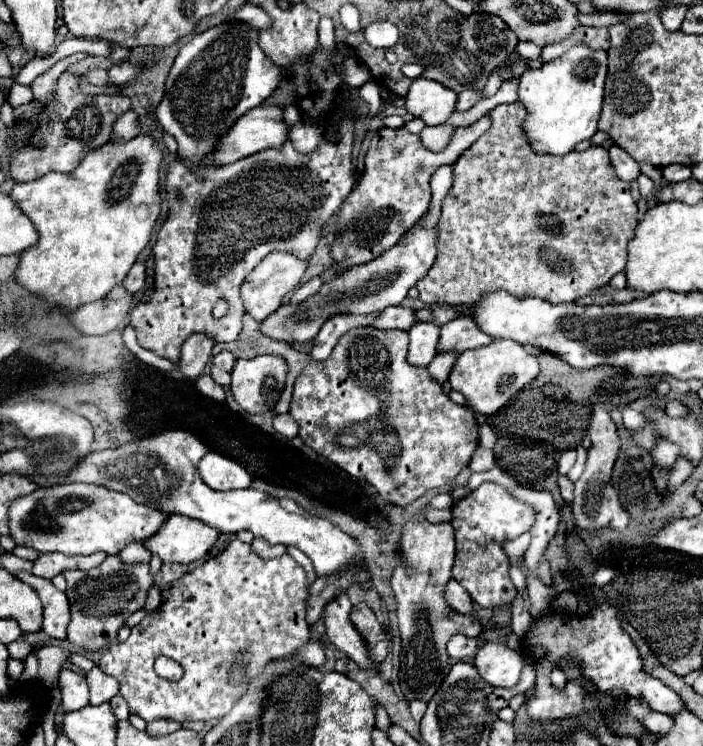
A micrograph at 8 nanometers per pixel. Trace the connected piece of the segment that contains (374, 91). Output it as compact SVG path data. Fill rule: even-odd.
M366 82L366 84L358 90L358 96L372 106L372 112L378 110L378 106L380 106L380 88L378 88L376 82Z

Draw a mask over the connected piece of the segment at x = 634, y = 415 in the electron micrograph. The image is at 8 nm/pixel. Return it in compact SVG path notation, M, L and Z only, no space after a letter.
M630 407L622 410L622 418L624 418L624 426L626 426L626 428L636 428L636 426L640 426L640 424L644 422L644 416L642 416L640 412L632 410Z

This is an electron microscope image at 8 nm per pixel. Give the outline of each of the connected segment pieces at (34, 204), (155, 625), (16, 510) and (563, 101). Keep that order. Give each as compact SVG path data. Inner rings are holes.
M140 134L128 142L106 142L100 150L90 152L74 172L44 174L32 182L16 182L10 198L32 220L40 240L36 246L20 254L16 280L34 294L46 296L50 304L60 304L68 310L86 302L102 300L136 262L138 254L150 242L150 234L160 216L160 164L162 152L152 136Z
M238 538L228 544L220 554L210 556L202 566L178 578L172 586L172 594L156 610L148 612L146 618L132 628L126 642L110 646L98 668L114 676L120 682L120 694L130 706L130 714L140 716L146 724L152 720L214 720L224 716L234 702L244 692L244 686L228 684L228 668L234 664L236 656L242 656L242 664L248 676L258 676L266 662L284 658L300 648L308 640L306 606L310 596L310 584L306 570L288 554L274 560L260 560L248 544ZM158 656L168 656L184 668L184 676L178 682L168 682L154 672L154 660Z
M58 484L38 488L30 496L16 500L10 506L10 536L18 546L30 546L38 552L76 554L118 554L132 542L144 542L164 526L168 512L152 510L146 504L132 500L128 494L108 490L96 484Z
M574 46L558 60L552 60L536 70L526 70L520 76L518 100L530 112L530 122L524 122L524 130L536 152L568 154L578 142L594 136L604 100L606 72L608 58L604 50Z

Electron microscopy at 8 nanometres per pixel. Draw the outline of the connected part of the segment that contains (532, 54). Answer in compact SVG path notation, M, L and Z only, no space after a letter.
M519 42L516 51L517 53L527 59L537 59L541 55L541 48L532 42Z

